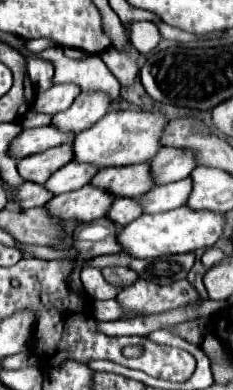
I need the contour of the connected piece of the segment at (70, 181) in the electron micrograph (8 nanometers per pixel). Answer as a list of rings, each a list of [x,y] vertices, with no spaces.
[[[71,161],[67,165],[63,165],[61,169],[57,169],[47,181],[45,181],[45,189],[61,195],[61,193],[69,193],[75,189],[81,189],[83,185],[87,185],[91,181],[91,177],[97,173],[99,169],[95,169],[93,165],[77,165],[77,161]]]

